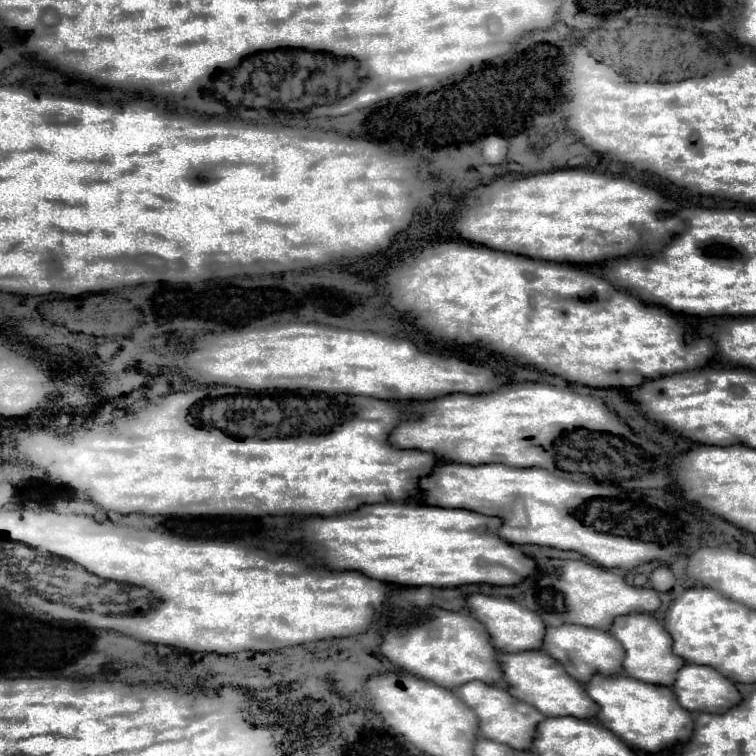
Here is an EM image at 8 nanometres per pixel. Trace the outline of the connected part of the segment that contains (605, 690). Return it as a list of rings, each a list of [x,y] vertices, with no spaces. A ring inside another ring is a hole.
[[[596,674],[586,686],[586,692],[600,706],[598,722],[636,750],[660,752],[676,744],[686,744],[694,732],[694,716],[676,702],[668,686],[646,684],[628,676],[604,678]]]

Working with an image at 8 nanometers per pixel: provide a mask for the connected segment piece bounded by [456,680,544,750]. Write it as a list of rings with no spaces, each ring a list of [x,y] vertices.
[[[468,682],[456,690],[456,694],[472,708],[476,710],[476,716],[480,720],[480,736],[512,746],[514,750],[530,750],[532,738],[536,736],[536,722],[544,718],[534,706],[528,706],[526,702],[520,702],[508,694],[508,690],[500,686],[488,686],[484,682]]]

